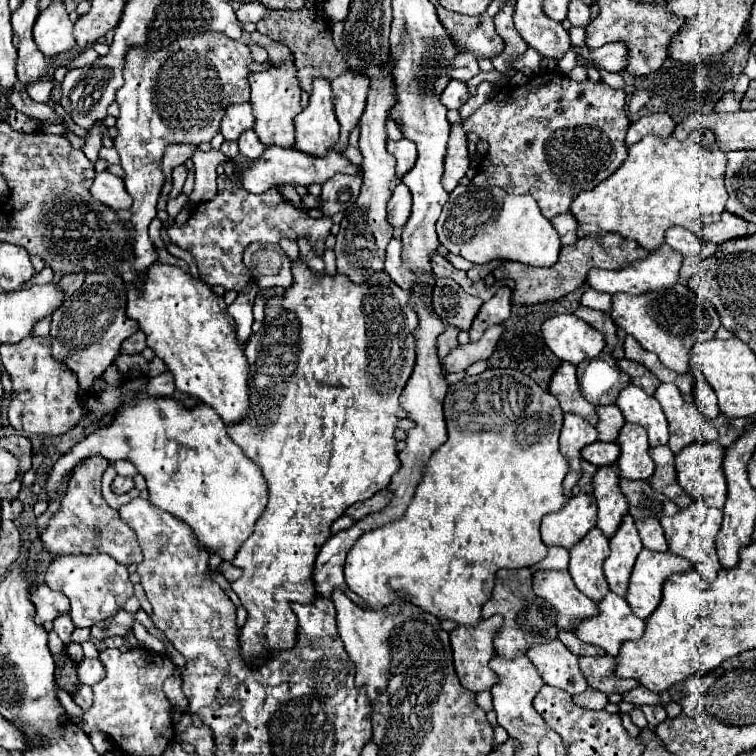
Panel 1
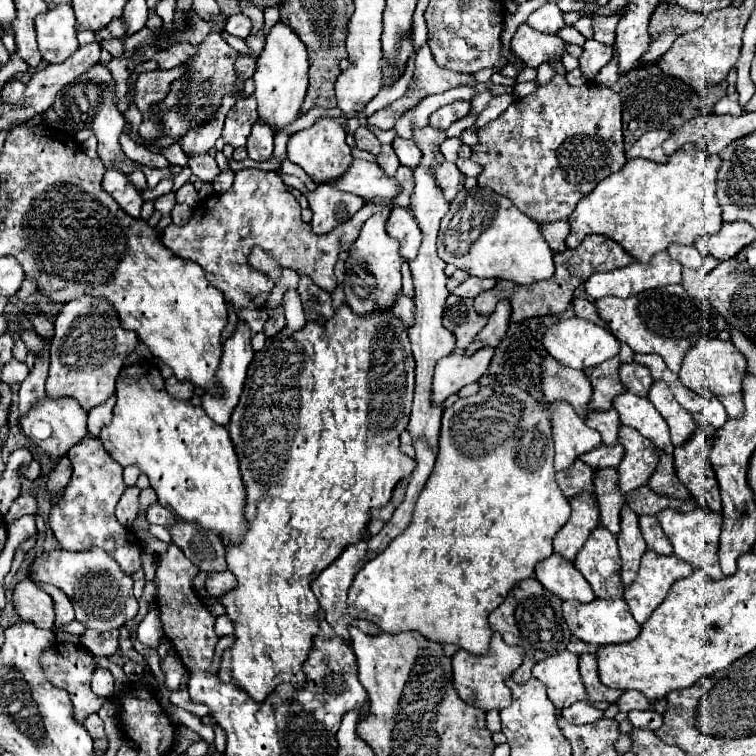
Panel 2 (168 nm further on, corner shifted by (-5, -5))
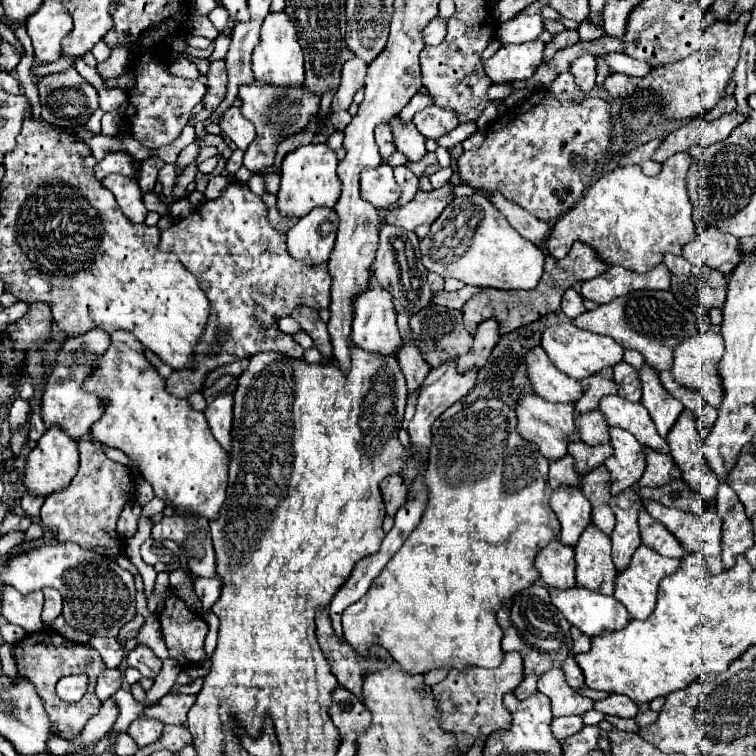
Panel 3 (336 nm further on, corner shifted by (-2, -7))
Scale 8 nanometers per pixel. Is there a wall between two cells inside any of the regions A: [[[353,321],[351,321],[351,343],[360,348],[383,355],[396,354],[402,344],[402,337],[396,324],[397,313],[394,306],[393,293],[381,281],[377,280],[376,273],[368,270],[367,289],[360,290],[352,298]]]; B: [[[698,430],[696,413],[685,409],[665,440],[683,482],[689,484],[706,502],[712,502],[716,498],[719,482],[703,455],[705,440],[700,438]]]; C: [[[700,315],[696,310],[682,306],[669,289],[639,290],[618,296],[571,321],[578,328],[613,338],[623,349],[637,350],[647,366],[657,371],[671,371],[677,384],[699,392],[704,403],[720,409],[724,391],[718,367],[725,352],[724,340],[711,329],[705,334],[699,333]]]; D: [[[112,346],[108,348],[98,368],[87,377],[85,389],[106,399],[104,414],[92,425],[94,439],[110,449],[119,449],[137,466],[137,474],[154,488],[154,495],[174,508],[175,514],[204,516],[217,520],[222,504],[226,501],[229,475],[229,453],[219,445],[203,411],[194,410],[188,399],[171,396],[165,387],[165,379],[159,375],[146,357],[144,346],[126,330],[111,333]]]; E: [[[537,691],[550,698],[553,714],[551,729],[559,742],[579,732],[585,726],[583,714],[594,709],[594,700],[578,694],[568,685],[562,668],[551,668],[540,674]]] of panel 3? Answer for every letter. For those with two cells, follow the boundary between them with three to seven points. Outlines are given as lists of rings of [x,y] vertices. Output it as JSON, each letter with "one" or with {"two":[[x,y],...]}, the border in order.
{"A":"one","B":"one","C":{"two":[[698,333],[686,337],[673,350],[671,370]]},"D":"one","E":{"two":[[581,716],[571,714],[553,717]]}}

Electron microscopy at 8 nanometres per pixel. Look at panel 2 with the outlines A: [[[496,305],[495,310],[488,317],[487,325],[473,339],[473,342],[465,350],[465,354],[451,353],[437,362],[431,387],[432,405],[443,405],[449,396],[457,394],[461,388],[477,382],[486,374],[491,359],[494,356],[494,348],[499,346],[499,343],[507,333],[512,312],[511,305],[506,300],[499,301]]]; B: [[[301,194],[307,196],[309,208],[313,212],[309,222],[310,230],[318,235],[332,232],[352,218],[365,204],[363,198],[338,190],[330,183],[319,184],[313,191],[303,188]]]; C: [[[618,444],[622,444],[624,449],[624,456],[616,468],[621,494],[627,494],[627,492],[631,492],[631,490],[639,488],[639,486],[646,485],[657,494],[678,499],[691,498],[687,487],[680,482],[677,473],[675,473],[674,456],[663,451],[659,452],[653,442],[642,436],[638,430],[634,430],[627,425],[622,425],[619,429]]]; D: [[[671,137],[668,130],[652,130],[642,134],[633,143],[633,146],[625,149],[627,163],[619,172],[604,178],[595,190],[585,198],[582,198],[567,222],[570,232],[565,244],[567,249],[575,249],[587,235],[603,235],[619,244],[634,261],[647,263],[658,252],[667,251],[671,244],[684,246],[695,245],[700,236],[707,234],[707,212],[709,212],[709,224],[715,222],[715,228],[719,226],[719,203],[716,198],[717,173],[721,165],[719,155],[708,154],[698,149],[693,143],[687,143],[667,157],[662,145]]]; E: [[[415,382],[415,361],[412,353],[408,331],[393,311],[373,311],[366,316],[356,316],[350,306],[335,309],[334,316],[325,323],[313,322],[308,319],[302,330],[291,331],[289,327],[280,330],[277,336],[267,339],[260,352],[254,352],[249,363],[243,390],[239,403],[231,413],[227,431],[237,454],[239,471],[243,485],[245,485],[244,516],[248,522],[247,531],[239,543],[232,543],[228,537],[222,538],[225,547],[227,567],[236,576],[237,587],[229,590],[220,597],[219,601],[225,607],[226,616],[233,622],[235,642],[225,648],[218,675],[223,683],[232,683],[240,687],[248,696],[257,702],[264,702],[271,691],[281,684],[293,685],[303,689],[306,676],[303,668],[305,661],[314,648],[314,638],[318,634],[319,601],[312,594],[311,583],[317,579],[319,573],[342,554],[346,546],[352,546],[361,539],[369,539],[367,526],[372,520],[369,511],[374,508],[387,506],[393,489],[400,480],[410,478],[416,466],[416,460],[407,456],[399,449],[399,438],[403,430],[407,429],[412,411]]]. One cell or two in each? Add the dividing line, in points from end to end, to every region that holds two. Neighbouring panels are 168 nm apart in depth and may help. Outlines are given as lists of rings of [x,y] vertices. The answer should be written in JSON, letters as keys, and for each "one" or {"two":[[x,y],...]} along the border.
{"A":{"two":[[493,348],[485,346],[471,355],[465,354]]},"B":"one","C":{"two":[[659,452],[658,462],[646,484]]},"D":{"two":[[668,157],[663,163],[657,163],[640,157],[628,160]]},"E":"one"}

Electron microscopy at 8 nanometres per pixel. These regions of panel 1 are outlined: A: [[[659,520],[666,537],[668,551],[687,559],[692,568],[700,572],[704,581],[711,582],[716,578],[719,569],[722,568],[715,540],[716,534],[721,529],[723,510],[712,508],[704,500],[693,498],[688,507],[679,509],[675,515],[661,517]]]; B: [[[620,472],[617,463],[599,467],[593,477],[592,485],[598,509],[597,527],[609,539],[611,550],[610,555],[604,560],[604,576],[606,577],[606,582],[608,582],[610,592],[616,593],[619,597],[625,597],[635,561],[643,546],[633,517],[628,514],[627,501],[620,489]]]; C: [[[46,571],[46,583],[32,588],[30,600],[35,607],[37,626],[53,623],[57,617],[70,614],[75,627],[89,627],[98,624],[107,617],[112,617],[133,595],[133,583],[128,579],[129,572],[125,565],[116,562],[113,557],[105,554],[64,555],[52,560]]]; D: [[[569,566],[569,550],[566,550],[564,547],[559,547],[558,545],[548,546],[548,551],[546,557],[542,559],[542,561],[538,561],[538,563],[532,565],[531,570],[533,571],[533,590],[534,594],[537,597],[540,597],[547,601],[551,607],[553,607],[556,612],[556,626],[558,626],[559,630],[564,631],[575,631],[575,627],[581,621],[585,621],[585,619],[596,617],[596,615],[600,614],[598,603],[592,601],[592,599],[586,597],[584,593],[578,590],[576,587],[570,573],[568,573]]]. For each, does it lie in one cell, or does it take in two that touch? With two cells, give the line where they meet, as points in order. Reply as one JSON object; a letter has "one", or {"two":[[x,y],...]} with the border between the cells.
{"A":"one","B":{"two":[[627,513],[621,519],[609,540]]},"C":{"two":[[45,584],[55,590],[59,590],[67,598],[70,606],[69,613]]},"D":{"two":[[566,570],[543,569],[533,572]]}}

